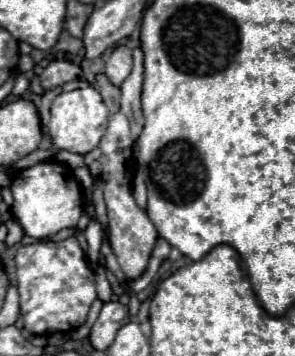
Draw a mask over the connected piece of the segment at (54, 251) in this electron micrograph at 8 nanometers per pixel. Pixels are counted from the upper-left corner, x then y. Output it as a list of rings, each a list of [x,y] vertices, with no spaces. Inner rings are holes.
[[[72,236],[62,242],[34,242],[16,252],[16,280],[24,330],[36,336],[68,332],[86,322],[90,304],[96,300],[94,272],[86,264],[80,242]]]

